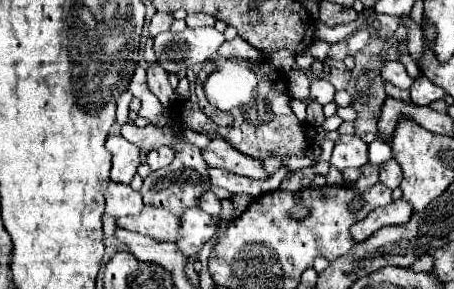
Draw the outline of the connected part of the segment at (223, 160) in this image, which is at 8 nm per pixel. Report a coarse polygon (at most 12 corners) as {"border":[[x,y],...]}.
{"border":[[213,139],[203,149],[209,167],[265,179],[263,161],[245,157],[227,141]]}

